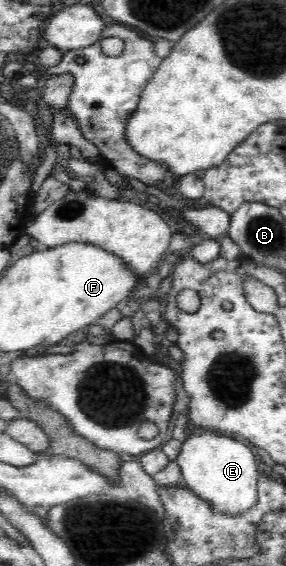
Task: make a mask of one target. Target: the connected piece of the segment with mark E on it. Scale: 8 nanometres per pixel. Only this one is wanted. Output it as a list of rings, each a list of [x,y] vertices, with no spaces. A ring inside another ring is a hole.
[[[202,432],[190,435],[180,444],[179,455],[175,458],[182,473],[184,487],[196,493],[212,505],[213,509],[226,515],[234,516],[244,514],[252,508],[258,500],[257,482],[260,477],[256,455],[252,452],[252,446],[231,434],[220,432]]]

